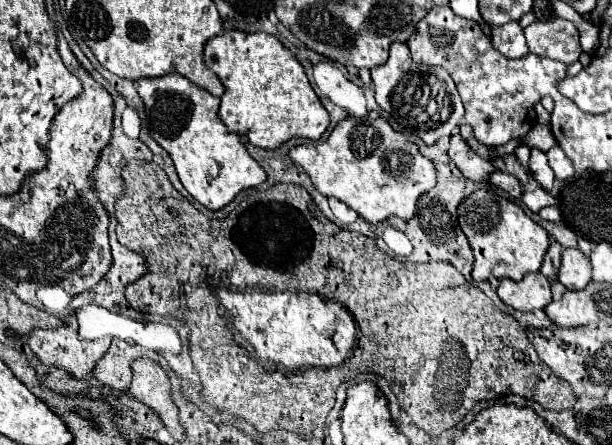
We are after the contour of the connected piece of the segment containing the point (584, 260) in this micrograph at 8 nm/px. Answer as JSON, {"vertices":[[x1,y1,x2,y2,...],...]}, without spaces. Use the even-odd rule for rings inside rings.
{"vertices":[[564,249,558,281,566,289,574,291,574,289,584,289,590,283,590,277,592,277,590,259,580,249]]}

